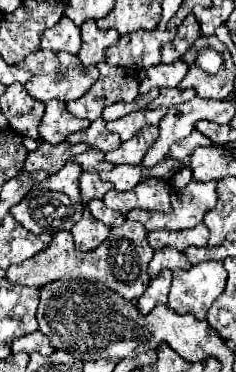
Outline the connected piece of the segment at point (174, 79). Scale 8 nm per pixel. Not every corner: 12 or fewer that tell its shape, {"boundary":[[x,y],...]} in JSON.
{"boundary":[[158,64],[146,70],[140,94],[152,88],[176,88],[188,64]]}

